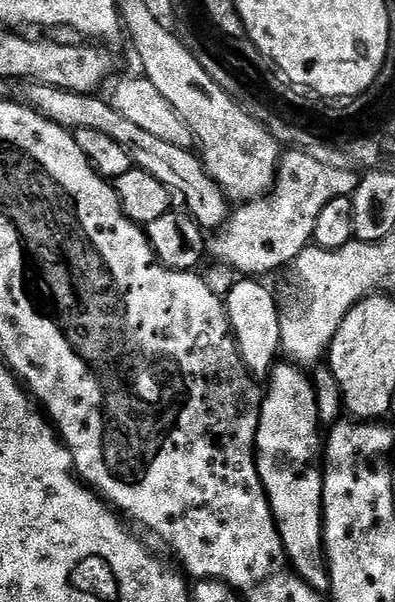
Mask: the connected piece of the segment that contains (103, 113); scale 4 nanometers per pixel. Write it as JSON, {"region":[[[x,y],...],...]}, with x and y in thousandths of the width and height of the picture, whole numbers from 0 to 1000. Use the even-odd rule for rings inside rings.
{"region":[[[81,135],[66,143],[56,166],[94,183],[114,198],[144,204],[172,218],[192,214],[233,214],[256,218],[256,224],[276,224],[276,231],[296,231],[306,244],[332,261],[334,276],[365,281],[387,291],[435,322],[463,326],[471,352],[516,384],[552,384],[580,359],[580,331],[559,317],[559,311],[524,287],[506,256],[468,244],[438,244],[438,238],[418,238],[418,231],[397,231],[397,224],[377,224],[377,218],[327,204],[306,184],[284,178],[278,168],[241,154],[197,154],[165,151],[154,145],[124,145],[99,135]]]}

